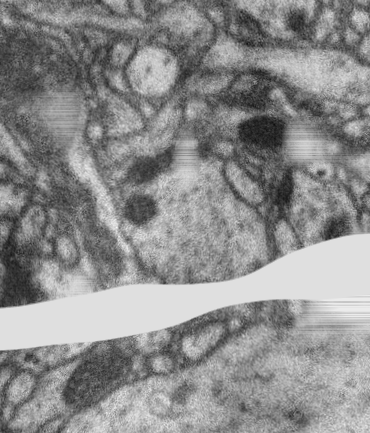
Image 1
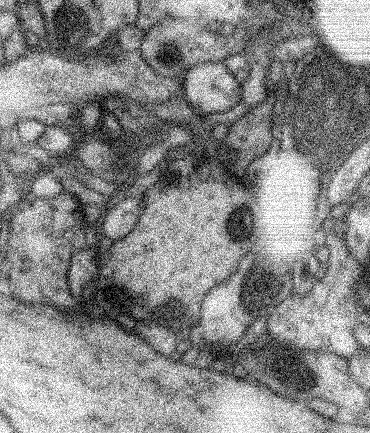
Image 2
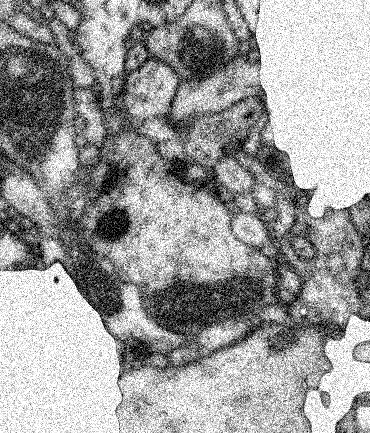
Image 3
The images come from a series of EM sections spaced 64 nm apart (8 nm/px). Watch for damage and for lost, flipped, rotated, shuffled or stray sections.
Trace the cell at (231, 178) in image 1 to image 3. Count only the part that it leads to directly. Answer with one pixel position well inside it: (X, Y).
(248, 230)

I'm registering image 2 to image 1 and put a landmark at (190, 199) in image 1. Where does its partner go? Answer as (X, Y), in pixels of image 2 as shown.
(183, 225)

